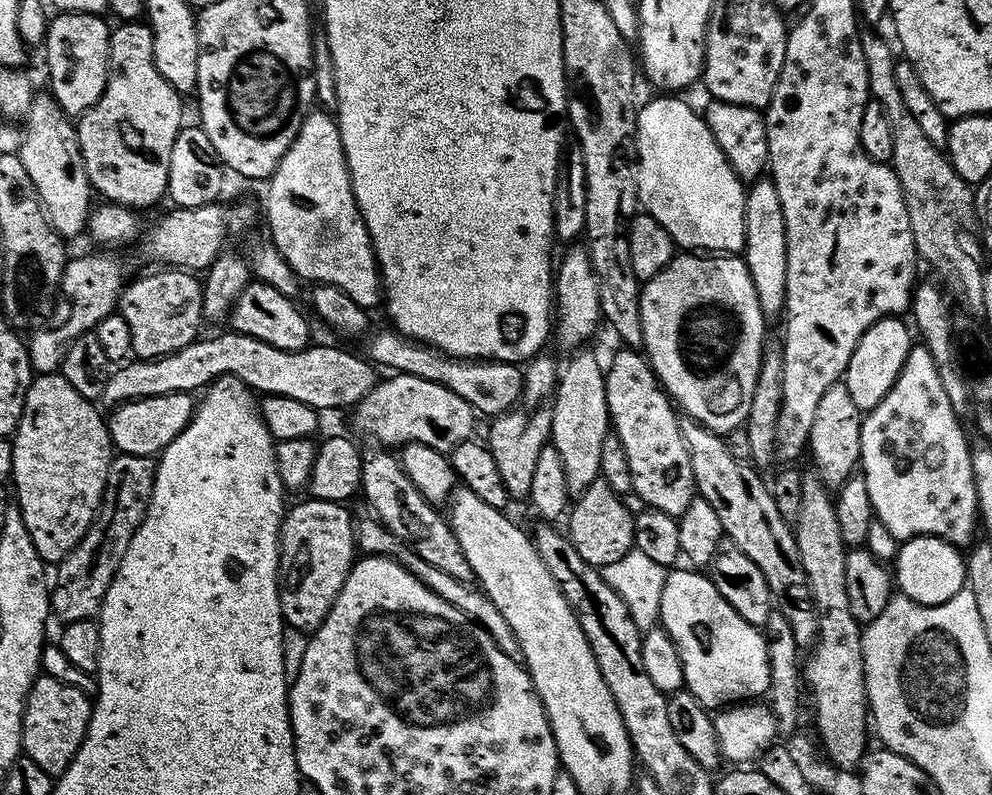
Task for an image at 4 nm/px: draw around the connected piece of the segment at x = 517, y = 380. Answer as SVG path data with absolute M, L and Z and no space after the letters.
M395 330L388 332L373 331L367 337L368 352L366 356L373 365L393 373L414 374L418 378L426 378L426 382L438 382L446 386L446 390L454 390L458 398L466 398L477 413L495 418L501 412L507 412L519 401L524 390L524 378L521 369L514 364L506 364L502 360L461 360L455 356L446 356L428 344L418 344Z

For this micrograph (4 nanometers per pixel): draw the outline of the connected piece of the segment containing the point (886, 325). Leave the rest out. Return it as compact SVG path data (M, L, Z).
M888 316L884 320L874 322L874 326L870 326L870 330L862 334L858 346L854 346L854 354L850 354L850 362L844 371L842 383L846 390L850 390L850 395L854 397L854 403L860 407L861 413L871 412L879 406L882 398L890 394L910 350L914 347L913 329L909 325L908 329L902 321L903 319Z

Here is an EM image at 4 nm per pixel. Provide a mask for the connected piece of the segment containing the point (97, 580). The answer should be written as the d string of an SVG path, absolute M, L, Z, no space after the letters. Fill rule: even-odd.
M125 452L113 455L112 464L106 474L106 486L100 499L100 511L87 534L68 552L67 558L61 560L54 572L54 587L51 589L52 612L60 622L69 624L79 620L93 619L99 613L100 605L106 598L106 590L116 581L118 570L122 566L122 558L126 558L126 550L130 546L130 538L140 529L144 515L148 512L148 504L152 500L154 478L156 477L157 461L151 456L135 456Z

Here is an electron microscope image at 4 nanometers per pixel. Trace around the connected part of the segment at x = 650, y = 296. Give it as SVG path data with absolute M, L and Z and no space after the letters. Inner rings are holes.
M680 254L667 264L655 278L643 285L640 293L640 317L642 318L643 351L652 366L656 379L660 381L665 392L687 415L699 424L704 424L712 431L721 434L733 432L748 419L750 398L754 398L754 386L760 377L760 362L766 355L764 348L764 323L766 317L758 302L758 294L754 294L754 282L750 278L750 270L744 265L743 259L736 254Z

